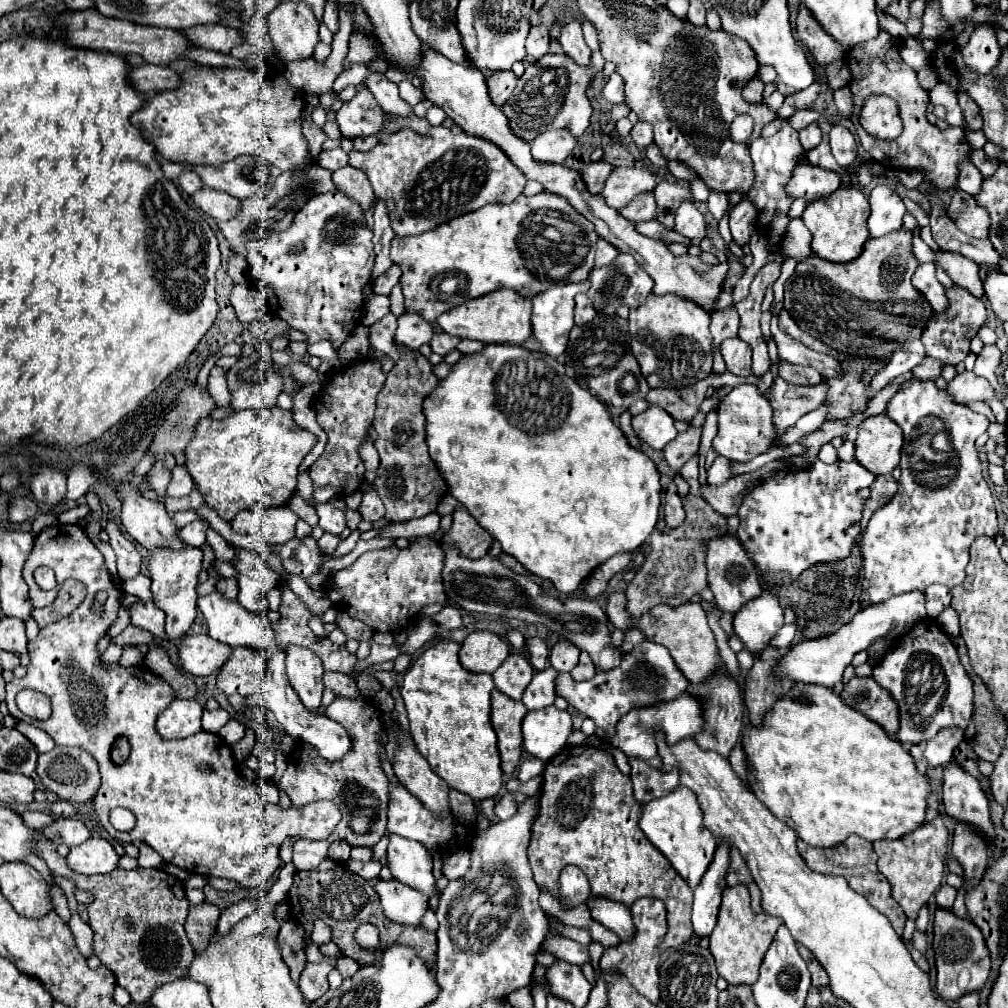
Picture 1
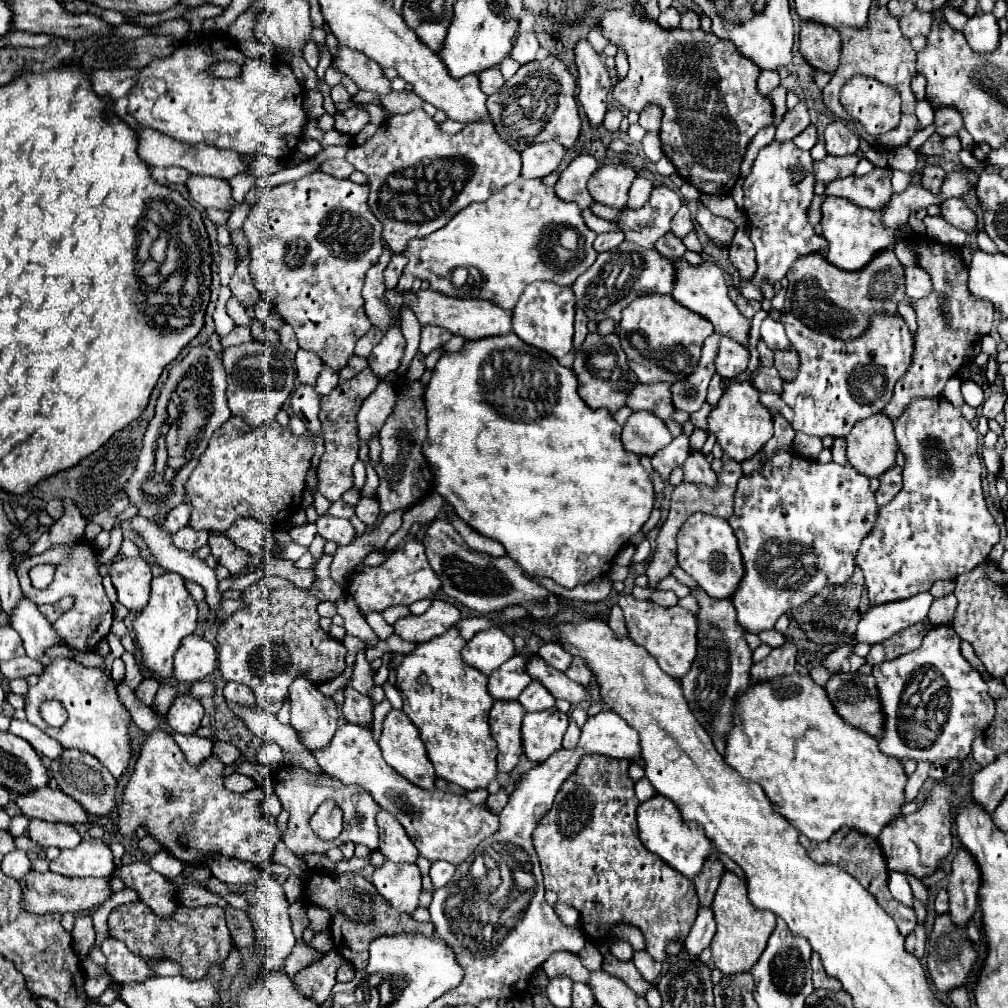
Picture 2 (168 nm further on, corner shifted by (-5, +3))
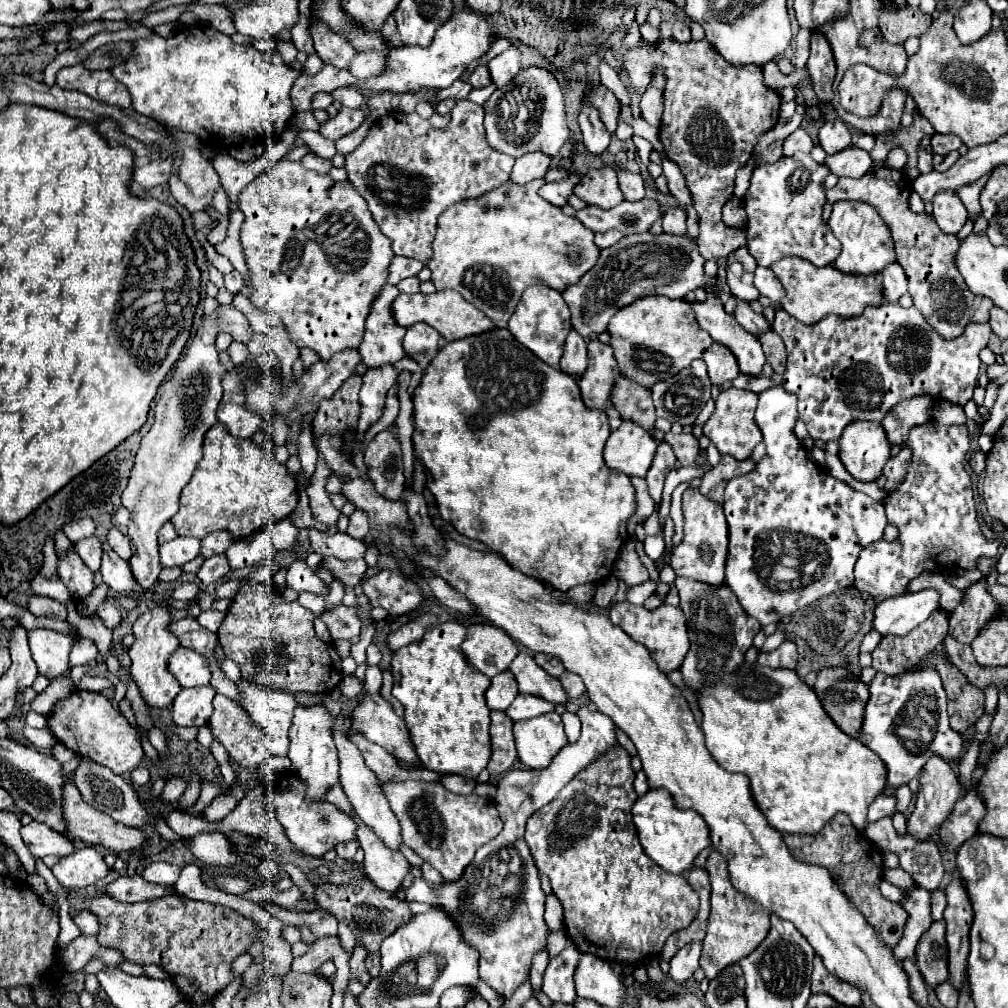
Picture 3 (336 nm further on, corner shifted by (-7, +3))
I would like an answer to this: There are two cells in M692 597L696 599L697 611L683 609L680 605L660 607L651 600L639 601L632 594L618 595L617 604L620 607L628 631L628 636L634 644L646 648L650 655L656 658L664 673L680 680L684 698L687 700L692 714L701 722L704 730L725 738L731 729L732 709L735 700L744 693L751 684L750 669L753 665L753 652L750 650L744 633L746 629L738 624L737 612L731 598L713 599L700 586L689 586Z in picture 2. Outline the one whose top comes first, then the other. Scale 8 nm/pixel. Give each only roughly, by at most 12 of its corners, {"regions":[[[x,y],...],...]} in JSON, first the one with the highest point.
{"regions":[[[689,587],[697,655],[680,678],[692,714],[724,739],[753,652],[731,598]],[[618,595],[634,644],[680,680],[697,655],[694,611]]]}

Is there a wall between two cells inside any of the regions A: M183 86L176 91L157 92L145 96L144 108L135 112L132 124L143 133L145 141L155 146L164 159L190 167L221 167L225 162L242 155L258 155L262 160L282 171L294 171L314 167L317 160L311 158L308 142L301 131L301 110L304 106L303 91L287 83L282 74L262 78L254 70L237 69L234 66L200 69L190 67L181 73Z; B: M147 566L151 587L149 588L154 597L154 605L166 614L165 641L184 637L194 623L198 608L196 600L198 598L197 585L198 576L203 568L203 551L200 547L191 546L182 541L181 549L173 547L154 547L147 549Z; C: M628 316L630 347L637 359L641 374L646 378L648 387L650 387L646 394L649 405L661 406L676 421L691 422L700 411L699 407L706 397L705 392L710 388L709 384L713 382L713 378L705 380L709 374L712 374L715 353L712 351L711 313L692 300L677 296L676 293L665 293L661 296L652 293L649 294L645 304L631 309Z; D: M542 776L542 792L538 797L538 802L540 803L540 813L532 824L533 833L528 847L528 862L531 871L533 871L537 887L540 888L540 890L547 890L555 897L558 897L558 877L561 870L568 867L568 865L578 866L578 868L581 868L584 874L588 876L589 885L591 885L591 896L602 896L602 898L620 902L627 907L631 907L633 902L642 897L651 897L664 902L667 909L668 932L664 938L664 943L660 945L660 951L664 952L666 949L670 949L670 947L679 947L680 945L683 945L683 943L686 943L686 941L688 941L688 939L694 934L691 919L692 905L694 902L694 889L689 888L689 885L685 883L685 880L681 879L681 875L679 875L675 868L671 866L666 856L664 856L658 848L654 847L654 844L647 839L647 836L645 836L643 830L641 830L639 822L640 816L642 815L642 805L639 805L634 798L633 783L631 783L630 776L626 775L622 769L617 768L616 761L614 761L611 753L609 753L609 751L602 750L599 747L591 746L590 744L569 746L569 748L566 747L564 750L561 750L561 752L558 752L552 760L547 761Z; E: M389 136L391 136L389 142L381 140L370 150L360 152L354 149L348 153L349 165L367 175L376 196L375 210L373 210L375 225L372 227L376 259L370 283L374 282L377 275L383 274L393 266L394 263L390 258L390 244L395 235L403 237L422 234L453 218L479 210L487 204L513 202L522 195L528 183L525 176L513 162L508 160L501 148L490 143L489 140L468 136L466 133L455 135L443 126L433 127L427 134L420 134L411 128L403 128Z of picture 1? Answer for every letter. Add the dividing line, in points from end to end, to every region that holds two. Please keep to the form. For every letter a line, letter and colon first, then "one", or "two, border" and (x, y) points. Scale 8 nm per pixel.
A: one
B: one
C: two, border (704, 380), (700, 379), (691, 385), (683, 387), (653, 387), (650, 389)
D: one
E: two, border (376, 199), (381, 198), (386, 202), (390, 223), (396, 234)

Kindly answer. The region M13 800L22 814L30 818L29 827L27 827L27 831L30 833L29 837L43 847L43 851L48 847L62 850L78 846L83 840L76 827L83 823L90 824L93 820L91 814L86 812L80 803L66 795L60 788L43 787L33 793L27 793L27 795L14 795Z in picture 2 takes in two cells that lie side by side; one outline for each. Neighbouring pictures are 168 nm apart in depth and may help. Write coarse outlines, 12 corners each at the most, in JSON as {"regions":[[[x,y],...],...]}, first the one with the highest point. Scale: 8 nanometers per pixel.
{"regions":[[[60,788],[13,800],[28,818],[76,828],[93,820]],[[30,818],[30,839],[43,847],[73,849],[83,841],[73,825]]]}

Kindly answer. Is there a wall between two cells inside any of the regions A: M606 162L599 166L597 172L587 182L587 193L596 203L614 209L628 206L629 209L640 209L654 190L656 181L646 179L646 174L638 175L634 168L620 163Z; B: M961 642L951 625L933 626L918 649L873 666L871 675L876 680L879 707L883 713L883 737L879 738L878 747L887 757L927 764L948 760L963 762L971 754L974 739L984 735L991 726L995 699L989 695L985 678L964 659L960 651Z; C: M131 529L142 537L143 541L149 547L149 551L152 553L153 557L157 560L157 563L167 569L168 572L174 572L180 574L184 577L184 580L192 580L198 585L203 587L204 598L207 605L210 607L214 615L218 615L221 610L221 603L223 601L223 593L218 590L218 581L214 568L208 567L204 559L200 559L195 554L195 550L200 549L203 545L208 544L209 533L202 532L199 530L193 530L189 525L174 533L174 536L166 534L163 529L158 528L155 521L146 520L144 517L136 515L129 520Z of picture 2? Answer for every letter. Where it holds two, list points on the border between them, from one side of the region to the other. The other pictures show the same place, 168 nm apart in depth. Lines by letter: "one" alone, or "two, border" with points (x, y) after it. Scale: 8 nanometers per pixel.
A: two, border (637, 174), (627, 191), (627, 205)
B: one
C: two, border (171, 536), (170, 542), (175, 547), (183, 551), (194, 552)

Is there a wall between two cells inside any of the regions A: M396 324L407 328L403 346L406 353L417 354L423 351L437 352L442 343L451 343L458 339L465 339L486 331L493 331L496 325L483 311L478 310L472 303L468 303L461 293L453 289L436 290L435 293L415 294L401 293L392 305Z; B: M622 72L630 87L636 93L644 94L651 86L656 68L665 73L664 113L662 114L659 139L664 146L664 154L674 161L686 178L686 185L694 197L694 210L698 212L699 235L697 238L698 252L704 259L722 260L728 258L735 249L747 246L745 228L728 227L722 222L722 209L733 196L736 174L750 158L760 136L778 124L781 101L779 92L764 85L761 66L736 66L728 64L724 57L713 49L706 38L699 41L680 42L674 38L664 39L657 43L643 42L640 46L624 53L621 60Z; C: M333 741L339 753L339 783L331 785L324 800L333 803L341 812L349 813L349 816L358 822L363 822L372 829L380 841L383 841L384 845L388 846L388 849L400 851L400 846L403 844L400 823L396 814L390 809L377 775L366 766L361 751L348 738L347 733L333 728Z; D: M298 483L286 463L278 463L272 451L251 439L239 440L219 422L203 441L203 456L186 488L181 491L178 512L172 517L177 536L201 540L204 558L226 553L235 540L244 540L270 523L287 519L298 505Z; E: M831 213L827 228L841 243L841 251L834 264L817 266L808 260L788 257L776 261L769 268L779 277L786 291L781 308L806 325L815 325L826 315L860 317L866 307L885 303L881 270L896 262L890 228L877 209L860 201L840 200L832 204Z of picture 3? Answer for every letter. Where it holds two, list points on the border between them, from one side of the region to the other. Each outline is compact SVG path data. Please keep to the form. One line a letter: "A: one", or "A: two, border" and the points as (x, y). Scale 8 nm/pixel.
A: two, border (407, 328), (415, 322), (424, 322), (429, 324), (440, 335), (442, 341)
B: one
C: two, border (339, 783), (347, 800), (356, 818)
D: two, border (202, 540), (209, 532), (219, 529), (227, 531), (234, 540)
E: two, border (832, 265), (840, 271), (847, 273), (880, 273)

